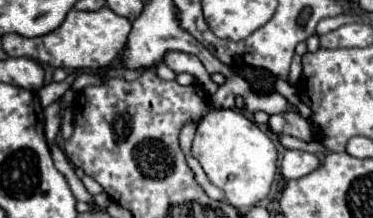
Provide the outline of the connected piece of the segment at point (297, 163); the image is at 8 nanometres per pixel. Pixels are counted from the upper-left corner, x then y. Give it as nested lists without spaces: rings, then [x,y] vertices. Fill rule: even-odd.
[[[287,151],[281,163],[281,173],[283,177],[289,179],[301,179],[305,175],[309,175],[311,171],[315,171],[319,167],[319,159],[313,153],[305,153],[305,151]]]

